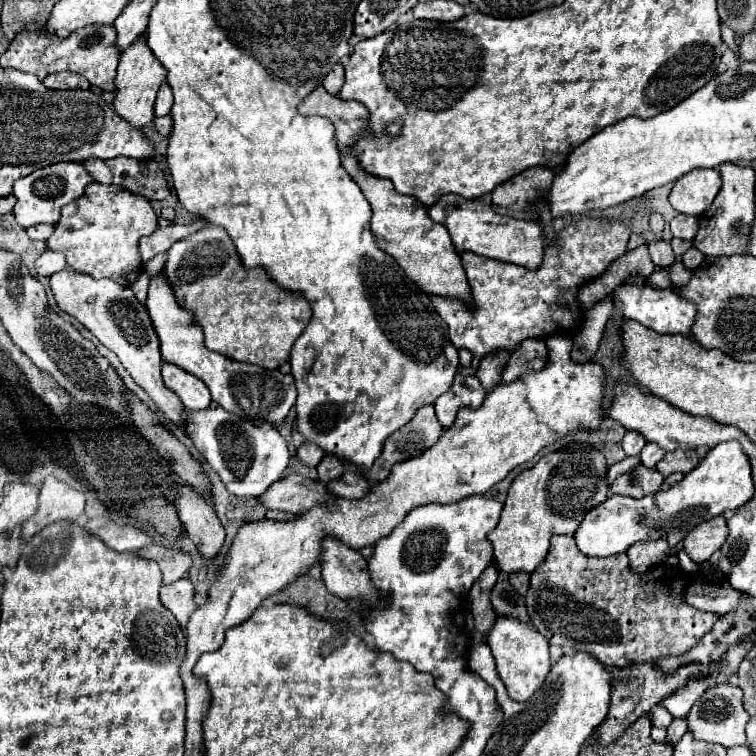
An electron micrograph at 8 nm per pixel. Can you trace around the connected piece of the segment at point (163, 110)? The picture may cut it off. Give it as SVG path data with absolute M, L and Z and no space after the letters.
M164 82L158 90L158 98L156 98L156 116L168 116L170 114L170 108L172 108L172 90L170 86Z

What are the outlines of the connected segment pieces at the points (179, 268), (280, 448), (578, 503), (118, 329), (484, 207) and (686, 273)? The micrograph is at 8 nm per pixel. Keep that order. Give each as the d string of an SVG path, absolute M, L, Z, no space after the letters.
M204 226L202 230L192 234L192 238L176 242L176 246L168 250L164 278L168 280L176 302L184 310L192 312L194 322L202 328L206 348L238 362L256 364L270 370L278 368L280 364L288 362L292 344L304 332L306 324L312 318L310 304L302 296L286 294L284 290L280 290L274 282L266 278L264 270L244 270L232 240L228 238L226 230L220 230L220 226Z
M220 406L188 414L192 414L192 430L188 430L190 440L234 496L258 498L272 482L284 476L290 454L274 426L248 426L248 422L238 422L236 414L220 410Z
M568 450L540 458L534 468L524 470L510 486L498 526L488 534L494 548L498 572L532 574L548 554L554 534L572 536L586 512L606 500L606 460L598 450Z
M68 268L52 274L50 288L52 288L58 308L62 312L74 316L106 348L110 348L120 358L122 366L130 372L134 382L140 388L144 388L146 394L156 402L158 410L166 416L166 420L170 420L172 424L176 424L178 428L184 430L184 426L186 426L184 404L162 382L162 374L160 374L162 356L160 356L160 348L158 348L160 346L158 334L152 326L146 306L142 302L138 302L132 288L122 286L114 280L94 280L92 276L82 276L80 272L74 272Z
M444 196L436 206L428 210L430 218L434 222L440 222L448 228L450 238L458 252L474 252L486 258L510 262L524 266L528 270L540 268L544 260L544 232L540 224L526 218L512 218L512 216L500 216L492 212L490 204L486 200L464 200L460 196Z
M674 262L670 268L666 268L666 272L668 272L670 282L676 284L676 286L686 284L690 280L690 276L692 276L692 270L688 270L682 262Z

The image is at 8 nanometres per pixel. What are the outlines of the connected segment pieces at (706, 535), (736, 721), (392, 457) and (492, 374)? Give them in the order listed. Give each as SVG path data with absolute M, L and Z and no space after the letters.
M722 516L712 518L712 522L704 522L704 524L696 526L696 530L688 532L688 536L684 538L684 552L696 564L702 564L702 562L710 560L710 556L716 550L720 550L726 536L728 536L726 518L722 518Z
M718 684L714 688L708 688L702 694L702 698L694 702L686 720L688 720L688 730L698 740L708 740L708 742L714 742L714 744L722 744L724 748L746 746L744 726L748 724L750 716L742 706L742 690L738 686Z
M424 406L420 408L420 414L416 414L416 418L408 422L408 426L402 426L400 430L396 430L396 434L392 434L392 438L388 438L372 470L362 472L368 476L370 482L382 482L388 478L394 464L422 454L424 450L428 450L438 442L440 434L442 426L436 418L434 406Z
M498 350L498 352L482 358L476 378L482 382L482 386L486 390L492 390L494 386L500 384L498 380L500 380L500 374L502 374L508 360L510 360L510 352L506 352L506 350Z

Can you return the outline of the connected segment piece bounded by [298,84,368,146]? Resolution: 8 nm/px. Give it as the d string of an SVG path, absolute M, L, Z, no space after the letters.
M316 86L298 106L302 116L324 116L330 118L336 128L336 140L344 146L352 146L356 142L356 134L364 138L368 134L368 110L360 106L360 102L344 102L338 96L332 96L324 90L324 86Z

